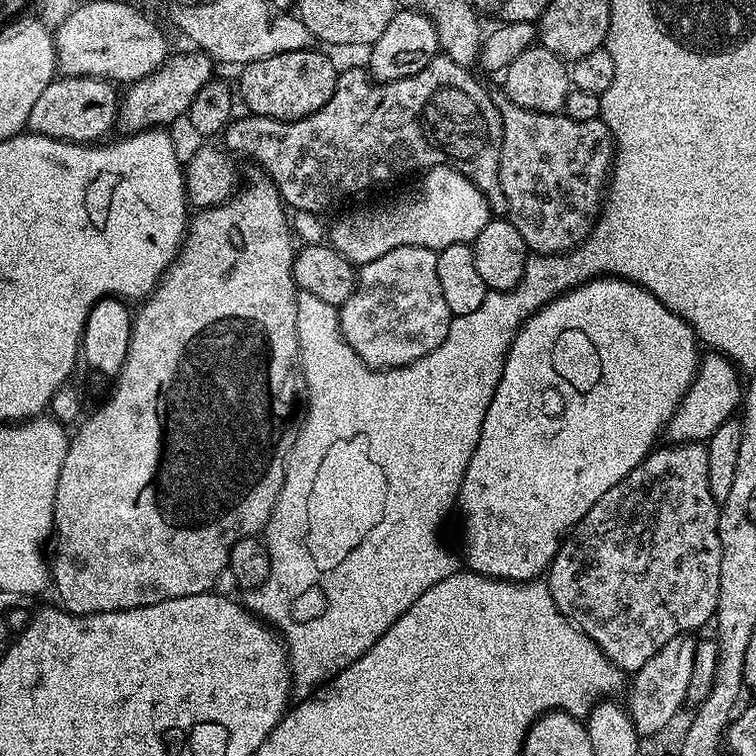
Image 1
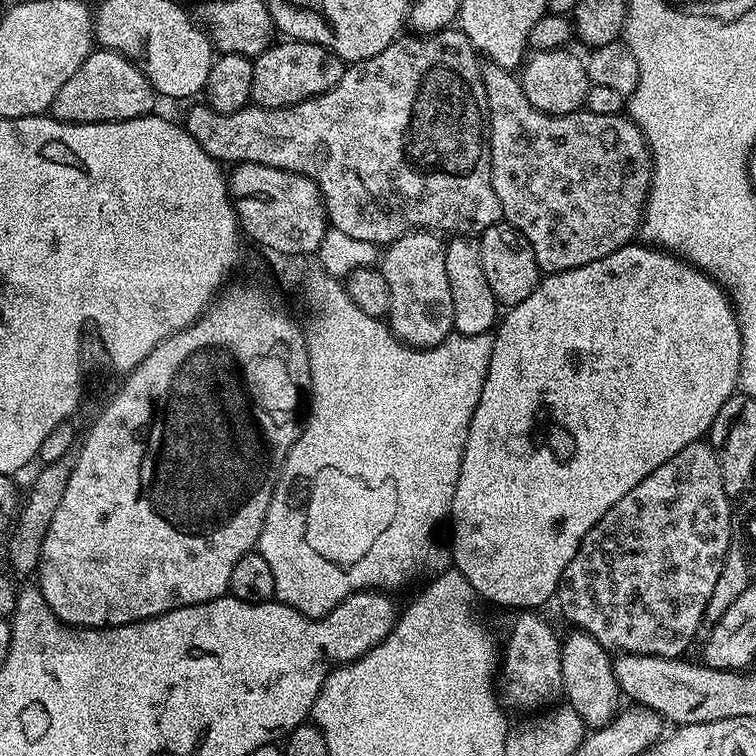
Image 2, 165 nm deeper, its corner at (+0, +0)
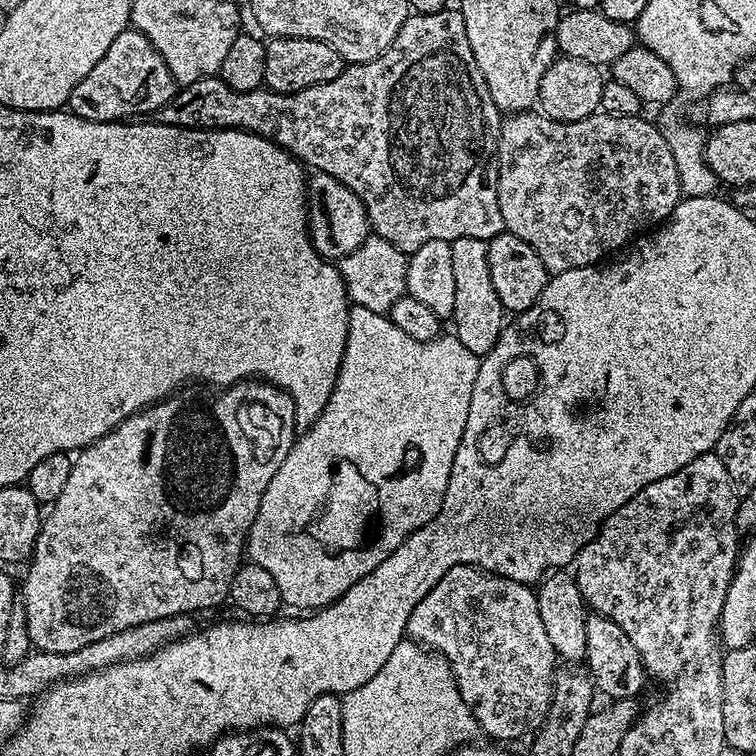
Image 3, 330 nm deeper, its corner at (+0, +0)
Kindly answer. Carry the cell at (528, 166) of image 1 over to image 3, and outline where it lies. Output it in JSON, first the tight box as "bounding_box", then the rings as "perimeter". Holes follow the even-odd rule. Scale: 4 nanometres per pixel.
{"bounding_box":[496,110,682,274],"perimeter":[[[539,110],[514,112],[503,117],[498,146],[496,147],[498,206],[502,210],[502,222],[507,231],[513,232],[518,238],[522,238],[522,242],[526,242],[526,246],[531,246],[535,250],[538,258],[542,258],[542,266],[546,266],[549,274],[599,265],[605,258],[619,253],[625,246],[631,245],[637,237],[647,233],[653,226],[667,221],[677,204],[680,203],[682,193],[680,179],[678,178],[678,166],[674,166],[674,154],[670,154],[670,146],[666,142],[664,132],[661,129],[656,129],[650,121],[644,119],[640,116],[610,118],[603,114],[597,114],[582,118],[578,122],[558,122],[550,119],[549,116],[544,115]]]}

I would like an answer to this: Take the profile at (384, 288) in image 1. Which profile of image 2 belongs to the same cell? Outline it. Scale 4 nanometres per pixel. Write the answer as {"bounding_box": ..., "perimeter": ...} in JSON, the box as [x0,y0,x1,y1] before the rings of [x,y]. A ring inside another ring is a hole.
{"bounding_box":[378,230,454,349],"perimeter":[[[417,230],[407,232],[393,244],[387,245],[378,267],[386,278],[386,286],[390,286],[390,310],[386,323],[397,340],[413,348],[430,349],[438,346],[454,332],[454,298],[450,298],[450,282],[446,278],[446,250],[445,241],[435,231]]]}

